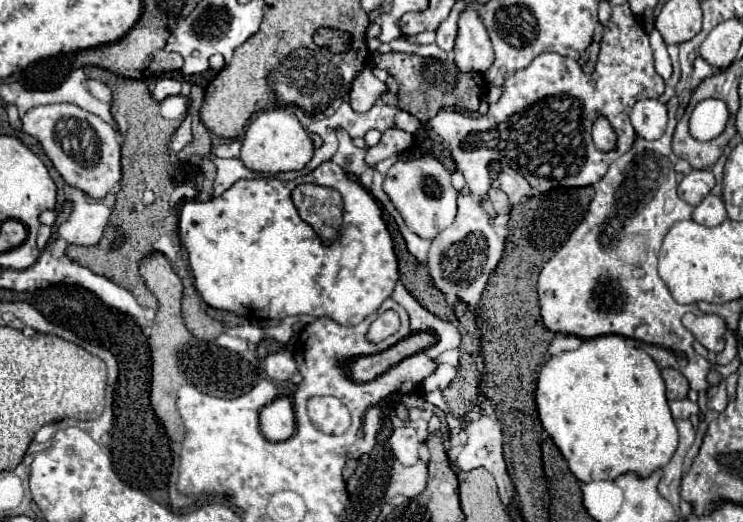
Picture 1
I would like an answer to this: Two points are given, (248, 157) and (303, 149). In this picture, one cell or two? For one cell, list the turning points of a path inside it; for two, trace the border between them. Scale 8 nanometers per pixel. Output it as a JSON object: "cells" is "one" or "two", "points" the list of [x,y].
{"cells":"one","points":[[259,154]]}

